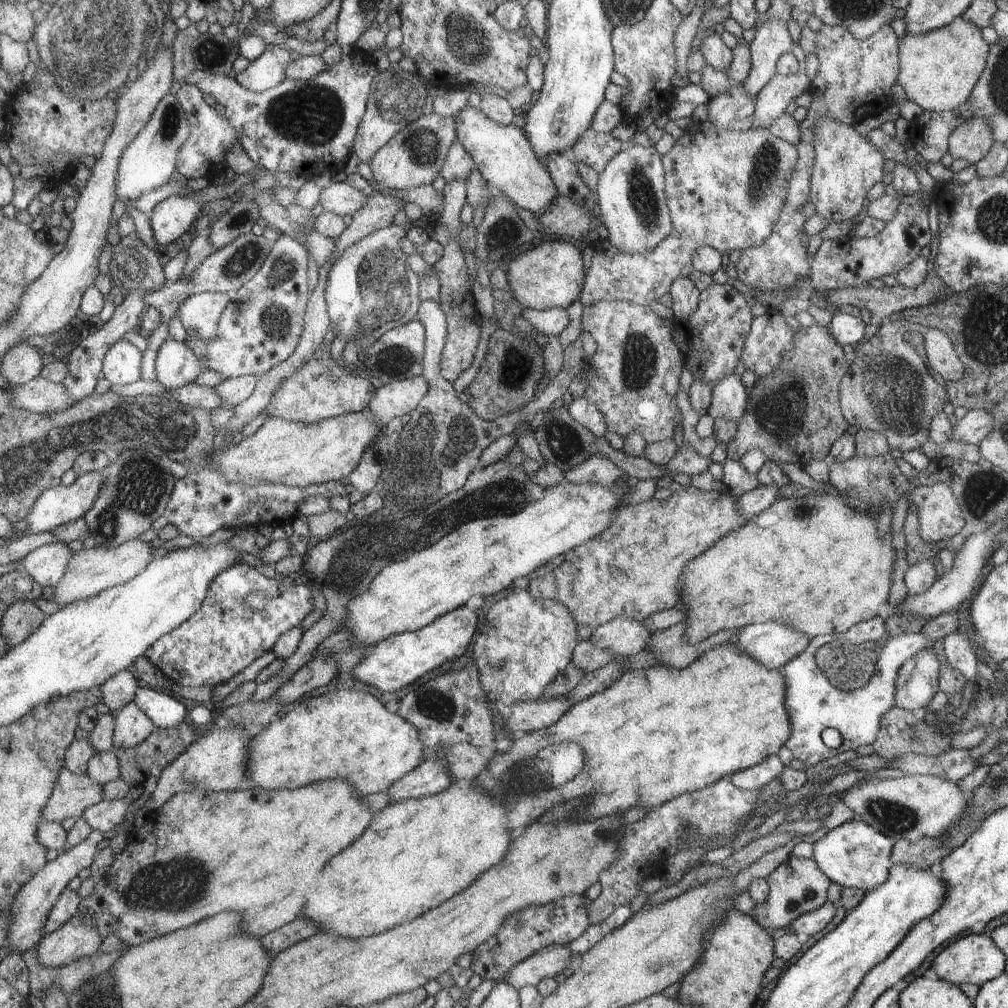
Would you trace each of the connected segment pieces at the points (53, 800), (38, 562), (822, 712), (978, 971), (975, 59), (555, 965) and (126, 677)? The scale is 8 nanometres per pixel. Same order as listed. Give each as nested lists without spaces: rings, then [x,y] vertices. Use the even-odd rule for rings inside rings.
[[[64,766],[59,770],[44,818],[48,822],[59,823],[70,817],[80,818],[84,809],[102,800],[103,785],[96,783],[88,774],[79,775]]]
[[[56,541],[42,545],[27,554],[21,568],[40,586],[56,586],[67,574],[72,558],[73,554],[68,545]]]
[[[878,616],[874,617],[873,619],[870,619],[870,620],[867,620],[867,621],[862,621],[862,622],[859,622],[858,624],[855,624],[850,630],[847,630],[847,632],[845,634],[836,633],[836,634],[831,634],[831,635],[816,635],[814,638],[811,638],[809,640],[808,646],[800,654],[797,654],[794,658],[792,658],[792,660],[789,660],[786,664],[784,664],[784,666],[781,666],[779,668],[779,671],[783,674],[784,680],[786,682],[786,708],[787,708],[788,716],[790,718],[790,725],[791,725],[791,736],[787,738],[787,741],[784,744],[786,746],[786,748],[788,748],[788,750],[790,750],[790,752],[792,752],[792,754],[794,754],[795,757],[799,758],[799,760],[804,762],[804,764],[806,764],[806,768],[808,768],[809,766],[818,764],[818,762],[820,762],[822,760],[826,760],[827,758],[830,758],[832,756],[836,756],[836,754],[840,754],[841,752],[846,752],[846,750],[856,750],[857,748],[860,748],[860,746],[866,746],[866,744],[868,744],[868,746],[870,746],[870,744],[874,744],[874,742],[878,738],[879,726],[882,724],[882,716],[883,716],[883,714],[887,713],[890,709],[894,708],[896,706],[896,704],[897,704],[897,700],[896,700],[896,698],[897,698],[897,696],[896,696],[896,694],[897,694],[897,684],[896,684],[896,682],[897,682],[899,670],[902,668],[904,662],[906,662],[906,660],[908,660],[908,658],[912,658],[912,656],[914,656],[914,654],[919,653],[924,647],[927,647],[928,645],[932,645],[932,641],[927,639],[921,632],[910,633],[910,634],[903,634],[903,635],[896,635],[895,637],[888,637],[886,629],[885,629],[885,621],[884,621],[884,619],[882,619],[882,617],[878,617]],[[835,641],[839,641],[839,642],[843,641],[843,642],[845,642],[848,645],[848,667],[847,667],[847,673],[849,675],[853,676],[854,678],[870,678],[870,680],[868,681],[868,684],[865,684],[864,686],[858,687],[856,690],[853,690],[853,691],[841,691],[841,690],[838,690],[837,688],[834,688],[830,684],[830,681],[824,676],[823,672],[818,668],[818,665],[817,665],[817,662],[816,662],[816,651],[822,645],[827,645],[828,643],[834,643]],[[866,641],[878,641],[878,642],[883,644],[883,647],[881,648],[881,651],[879,652],[878,658],[876,659],[876,664],[875,664],[875,667],[874,667],[875,670],[872,670],[872,668],[868,668],[868,660],[863,660],[863,661],[862,660],[857,660],[857,657],[856,657],[856,655],[859,654],[860,652],[858,652],[858,648],[855,647],[855,643],[858,643],[858,644],[859,643],[865,643]],[[826,728],[836,728],[836,730],[838,730],[838,732],[840,732],[840,734],[842,735],[842,744],[838,748],[835,748],[835,749],[830,748],[830,747],[826,746],[826,744],[824,744],[824,742],[822,741],[822,737],[820,737],[820,734],[822,734],[822,730],[826,730]]]
[[[979,929],[968,934],[952,944],[948,944],[942,952],[934,958],[931,968],[935,970],[940,979],[947,980],[953,985],[977,984],[982,986],[985,982],[1004,973],[1006,955],[996,946],[996,943],[987,935],[986,930]]]
[[[960,15],[938,30],[923,35],[904,34],[900,41],[898,83],[904,88],[907,98],[924,111],[949,111],[968,100],[986,68],[988,55],[989,44],[982,37],[982,29]]]
[[[570,945],[549,946],[526,961],[519,962],[509,971],[505,980],[520,989],[526,985],[535,987],[543,978],[554,978],[566,970],[575,953]]]
[[[131,669],[120,670],[100,686],[102,702],[115,713],[133,701],[138,687]]]

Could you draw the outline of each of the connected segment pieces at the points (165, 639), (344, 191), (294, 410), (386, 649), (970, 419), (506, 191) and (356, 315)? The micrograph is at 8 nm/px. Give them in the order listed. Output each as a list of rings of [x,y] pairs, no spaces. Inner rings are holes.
[[[246,563],[231,564],[212,579],[200,610],[160,637],[147,649],[146,658],[176,684],[196,688],[224,684],[246,667],[253,666],[256,658],[272,651],[282,634],[300,625],[315,608],[312,597],[304,584],[286,586]],[[250,592],[265,596],[265,607],[261,611],[250,610],[245,605],[244,597]]]
[[[333,182],[332,186],[321,190],[320,204],[324,211],[345,216],[353,215],[357,210],[366,206],[369,196],[362,190],[347,182]]]
[[[318,349],[301,369],[289,376],[277,389],[264,412],[289,421],[313,423],[350,413],[361,413],[375,398],[377,389],[367,377],[352,376],[330,358],[330,352]]]
[[[464,604],[436,618],[423,629],[395,634],[376,643],[347,677],[357,678],[364,684],[376,686],[384,692],[400,694],[400,688],[410,687],[414,680],[418,680],[426,672],[442,666],[444,662],[460,658],[470,646],[476,626],[478,626],[478,611]]]
[[[972,409],[962,419],[958,420],[953,428],[951,439],[980,446],[993,432],[994,421],[993,414],[990,411]]]
[[[466,105],[454,118],[458,141],[470,154],[475,169],[481,172],[488,186],[534,215],[545,211],[556,200],[559,191],[555,187],[555,181],[544,163],[535,155],[518,122],[504,126],[470,105]]]
[[[407,202],[405,212],[408,217],[406,226],[392,224],[371,232],[348,247],[329,272],[325,301],[330,328],[334,328],[336,336],[342,335],[348,339],[341,355],[347,365],[359,365],[358,354],[362,342],[378,339],[390,329],[413,321],[422,307],[421,298],[418,298],[418,276],[408,270],[406,254],[402,252],[400,244],[424,211],[414,202]]]

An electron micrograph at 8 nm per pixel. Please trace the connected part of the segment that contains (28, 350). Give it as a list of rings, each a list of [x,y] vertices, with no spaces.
[[[18,343],[4,355],[1,371],[12,385],[23,385],[40,376],[44,362],[36,347]]]

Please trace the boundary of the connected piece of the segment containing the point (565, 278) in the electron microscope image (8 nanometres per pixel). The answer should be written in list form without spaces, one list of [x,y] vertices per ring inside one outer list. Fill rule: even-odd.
[[[558,238],[552,239],[551,242],[543,241],[533,250],[520,254],[512,262],[506,261],[505,270],[510,292],[520,306],[538,311],[554,307],[567,309],[572,302],[578,300],[580,290],[583,290],[582,284],[585,284],[582,254],[576,246]]]

